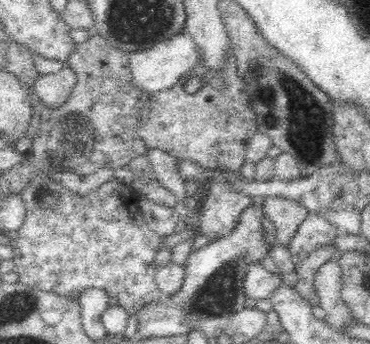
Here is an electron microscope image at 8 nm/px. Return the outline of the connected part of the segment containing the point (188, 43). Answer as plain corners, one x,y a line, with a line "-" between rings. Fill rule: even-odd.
181,27
175,35
163,39
163,41
157,41
151,49
129,55
133,83
135,83
135,87
139,87
151,95
173,89
181,79
187,79
187,73
191,69
195,69
199,57
201,57
201,53
199,53
195,39
189,35
189,31
185,27

